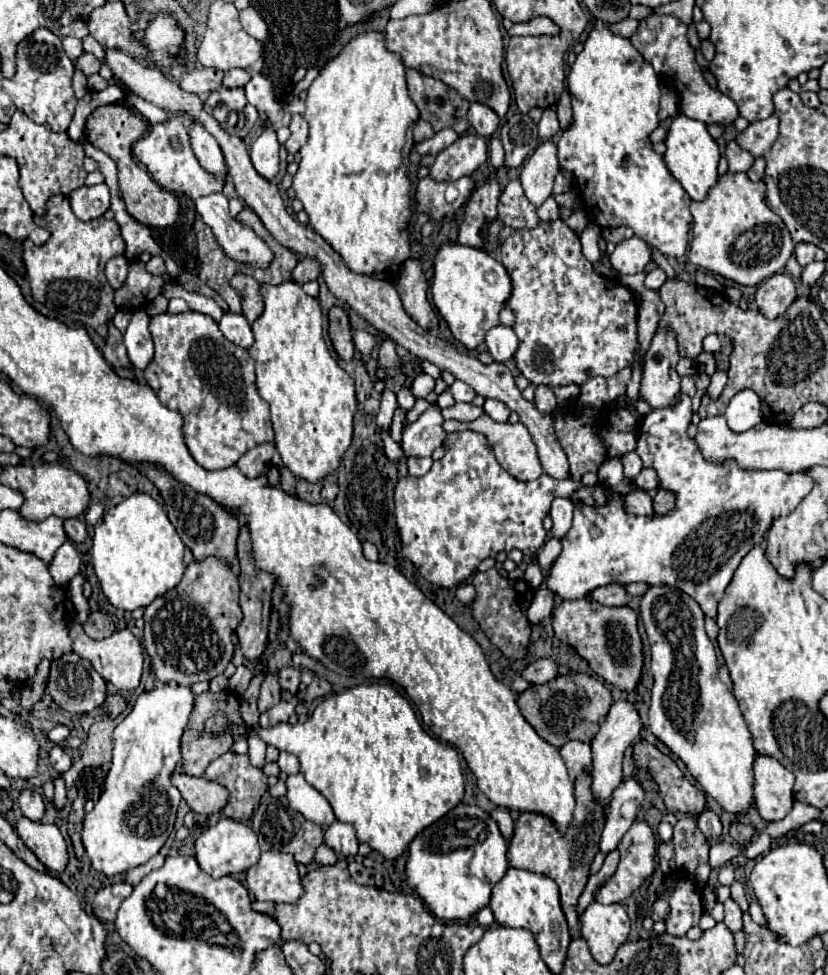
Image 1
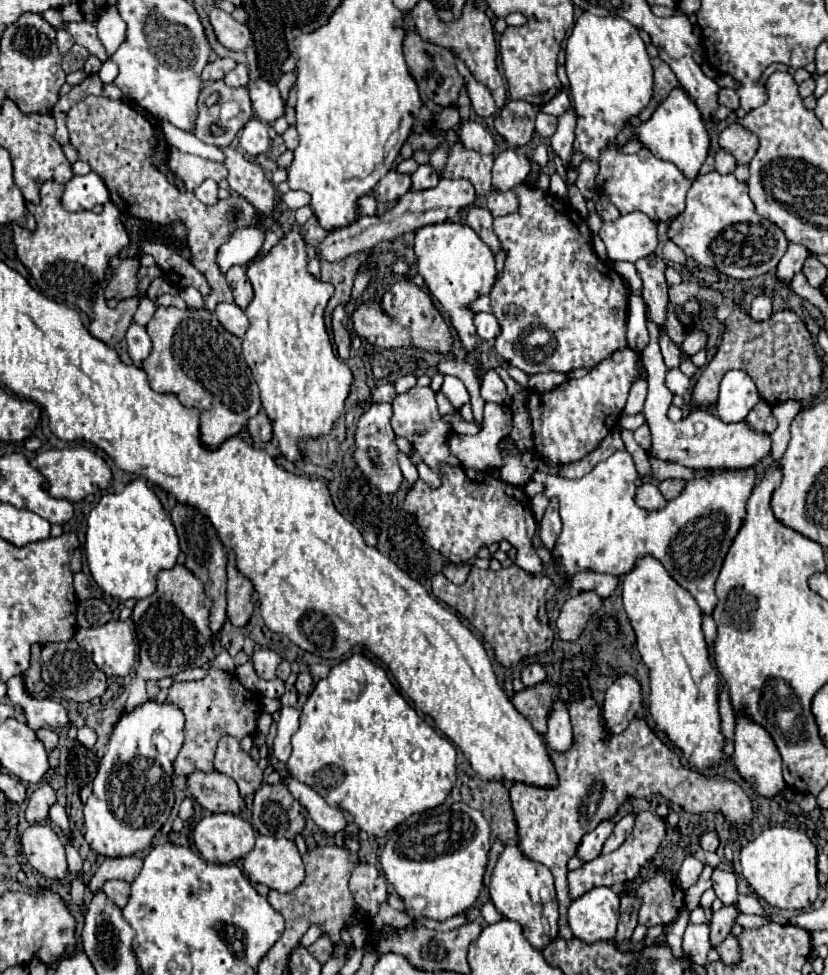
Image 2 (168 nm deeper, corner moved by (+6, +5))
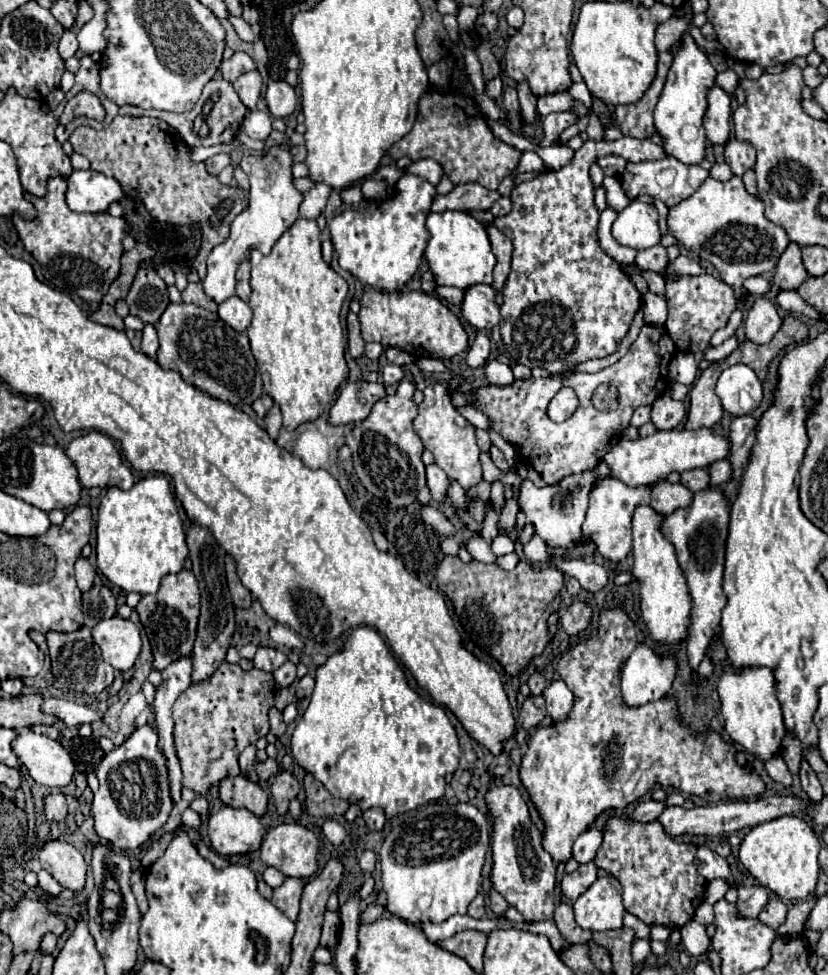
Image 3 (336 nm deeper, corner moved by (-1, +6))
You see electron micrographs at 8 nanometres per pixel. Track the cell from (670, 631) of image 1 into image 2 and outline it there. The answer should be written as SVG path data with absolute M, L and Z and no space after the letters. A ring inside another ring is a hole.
M650 555L640 557L624 577L622 601L636 631L642 661L650 669L650 713L656 727L684 751L694 767L710 767L724 757L724 737L718 715L718 677L708 659L698 603Z

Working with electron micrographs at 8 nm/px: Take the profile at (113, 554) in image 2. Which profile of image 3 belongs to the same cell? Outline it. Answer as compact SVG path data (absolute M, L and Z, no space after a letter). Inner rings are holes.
M165 476L139 480L131 490L109 488L96 522L96 562L105 578L125 592L155 594L165 574L177 574L187 558L183 524Z

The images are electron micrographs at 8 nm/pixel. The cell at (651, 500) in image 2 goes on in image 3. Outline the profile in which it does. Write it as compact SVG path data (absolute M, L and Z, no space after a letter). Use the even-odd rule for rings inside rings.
M665 480L657 482L651 488L651 508L659 514L673 514L677 508L685 508L691 504L693 492L689 492L681 484L669 484Z

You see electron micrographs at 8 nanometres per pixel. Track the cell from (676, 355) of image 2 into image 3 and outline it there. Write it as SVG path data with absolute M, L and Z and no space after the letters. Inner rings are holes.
M641 272L641 274L643 274L643 278L649 284L649 292L665 298L665 280L663 280L663 276L655 274L655 272Z

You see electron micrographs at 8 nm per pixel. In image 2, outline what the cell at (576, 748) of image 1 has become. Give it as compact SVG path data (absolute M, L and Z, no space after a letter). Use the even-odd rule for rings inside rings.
M560 697L552 703L550 715L548 715L548 731L544 737L548 741L548 747L560 753L568 751L572 745L572 725L568 717L568 707Z

